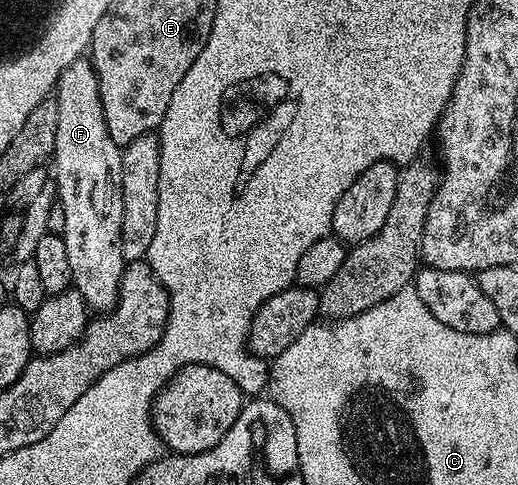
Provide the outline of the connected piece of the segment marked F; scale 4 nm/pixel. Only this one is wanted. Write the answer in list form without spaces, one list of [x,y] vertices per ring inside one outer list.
[[[91,58],[76,59],[62,72],[54,88],[54,98],[58,105],[58,134],[54,137],[50,167],[54,172],[58,205],[64,211],[62,234],[70,260],[72,287],[82,293],[93,312],[107,313],[116,304],[126,266],[122,253],[122,148],[110,137],[110,129],[106,125],[102,109],[100,82],[96,70],[92,68]]]

